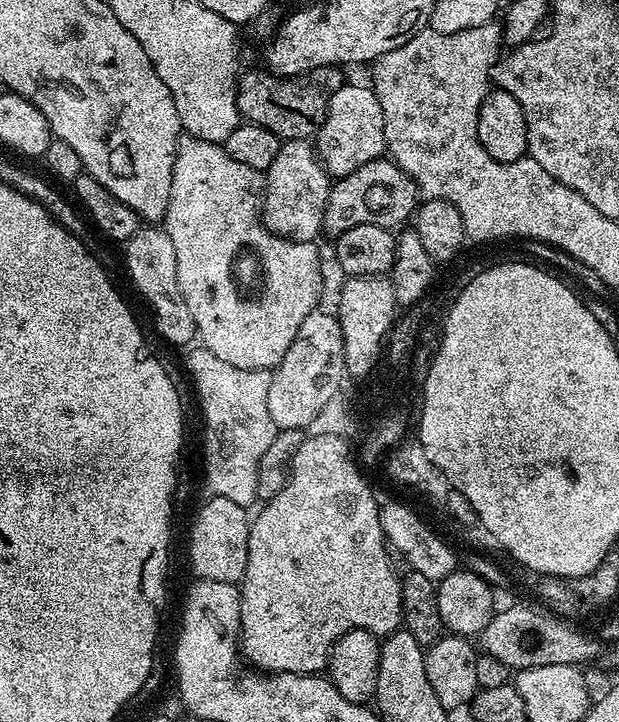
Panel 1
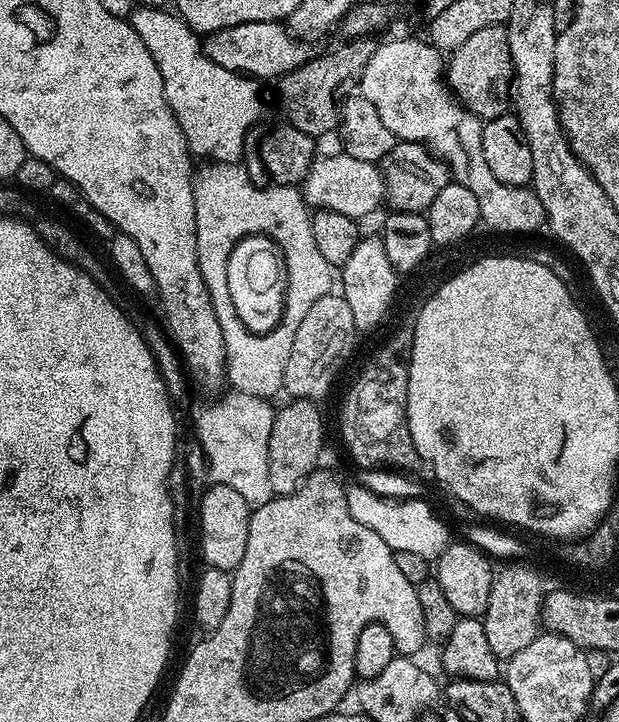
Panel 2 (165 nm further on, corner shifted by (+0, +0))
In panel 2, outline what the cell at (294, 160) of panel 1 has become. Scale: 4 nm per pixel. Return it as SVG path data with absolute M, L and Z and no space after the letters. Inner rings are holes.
M347 154L339 155L317 155L302 185L304 203L316 210L334 210L357 222L363 221L363 216L370 215L379 204L385 203L384 173L371 160L354 158Z

